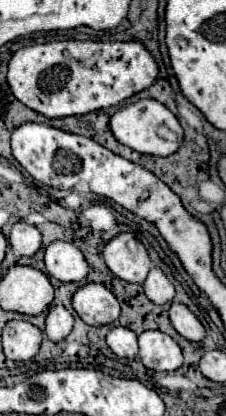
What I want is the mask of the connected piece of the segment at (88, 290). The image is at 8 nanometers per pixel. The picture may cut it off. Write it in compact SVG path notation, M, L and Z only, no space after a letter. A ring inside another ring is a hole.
M87 282L85 286L77 288L71 304L75 312L81 316L81 320L89 326L111 324L119 318L121 310L113 292L97 282Z

